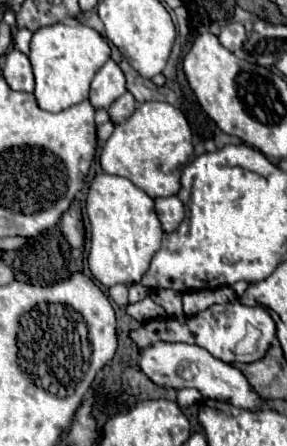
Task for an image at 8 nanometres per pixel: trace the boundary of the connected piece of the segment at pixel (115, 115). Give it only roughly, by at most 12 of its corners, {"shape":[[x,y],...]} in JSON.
{"shape":[[130,91],[118,97],[108,115],[114,125],[126,121],[136,109]]}

